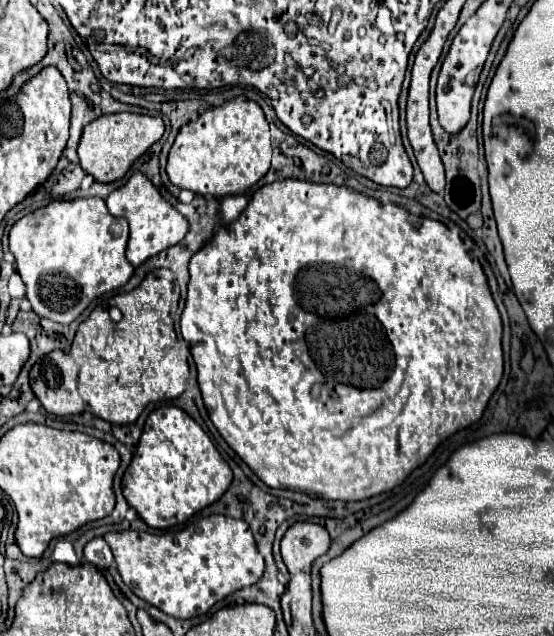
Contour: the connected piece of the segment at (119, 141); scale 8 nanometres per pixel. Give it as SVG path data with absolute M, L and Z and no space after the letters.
M108 114L90 122L80 138L78 156L80 166L86 174L94 176L98 182L120 180L134 160L138 160L154 142L164 134L164 122L158 116L140 116L140 114Z

